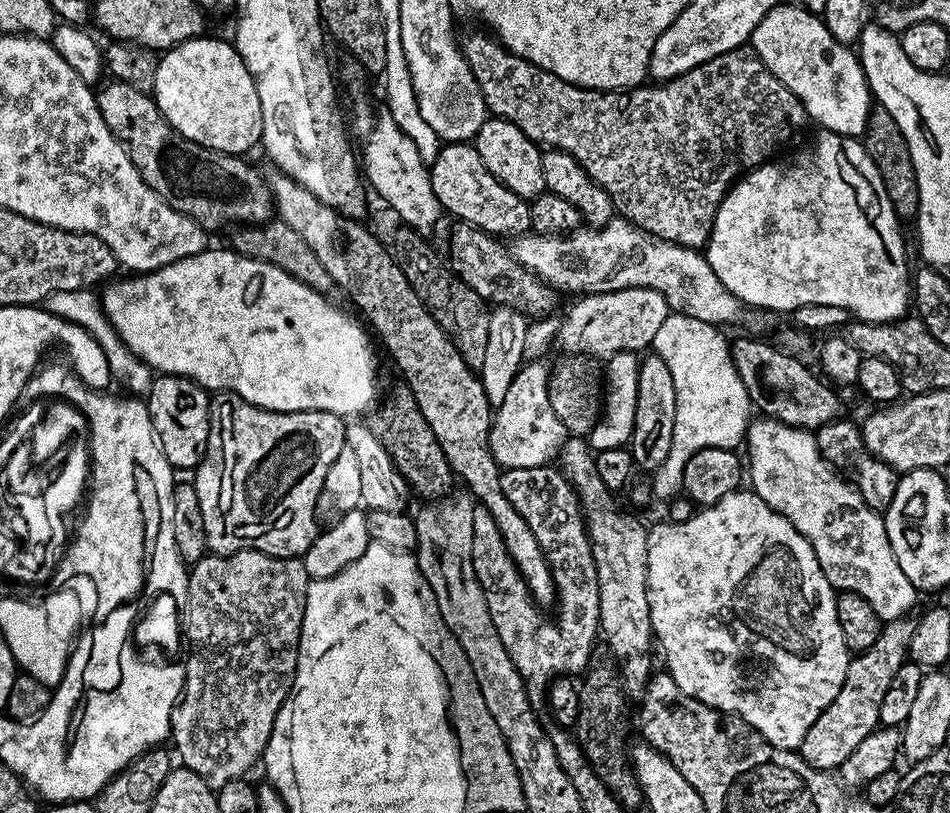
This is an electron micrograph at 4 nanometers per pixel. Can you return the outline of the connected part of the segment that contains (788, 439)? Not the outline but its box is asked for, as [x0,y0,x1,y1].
[746,418,918,622]

